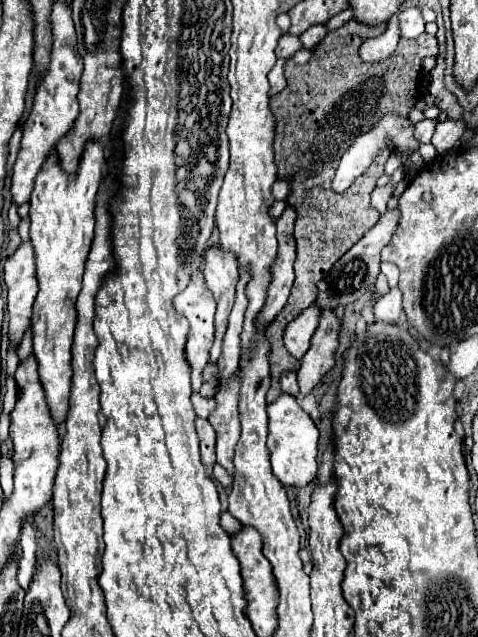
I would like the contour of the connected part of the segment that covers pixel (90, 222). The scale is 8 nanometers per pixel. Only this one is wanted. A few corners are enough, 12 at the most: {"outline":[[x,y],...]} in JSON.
{"outline":[[52,155],[30,197],[40,291],[32,345],[54,425],[66,423],[76,297],[106,155],[74,175]]}

